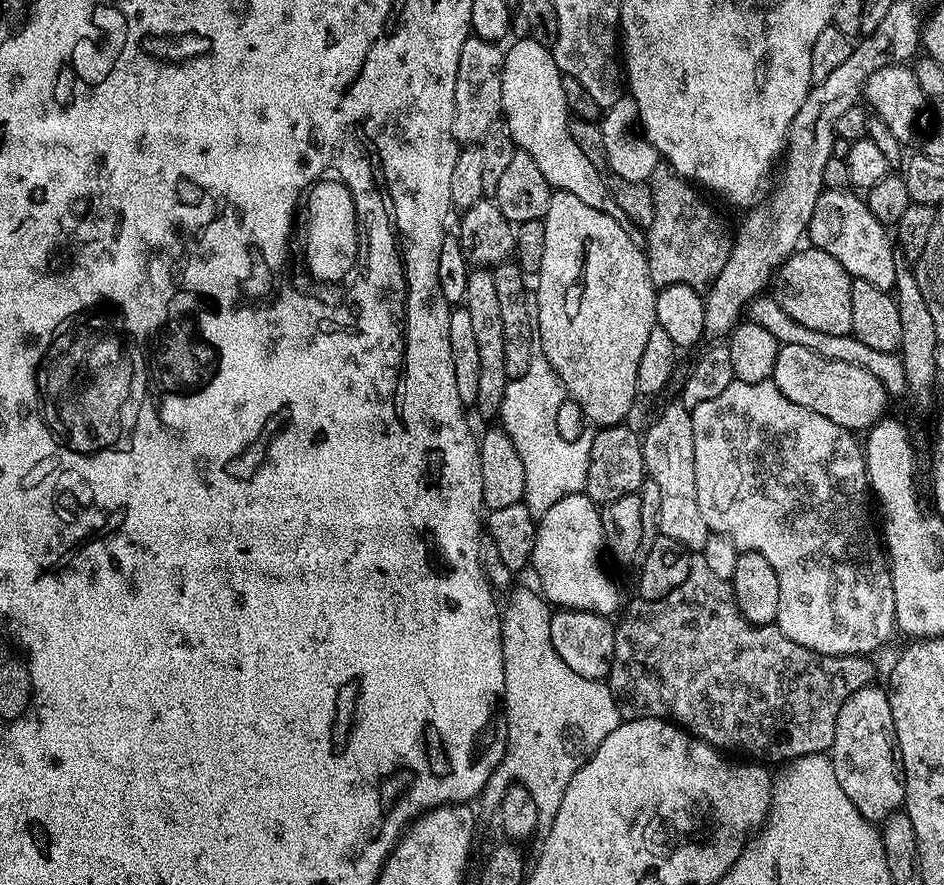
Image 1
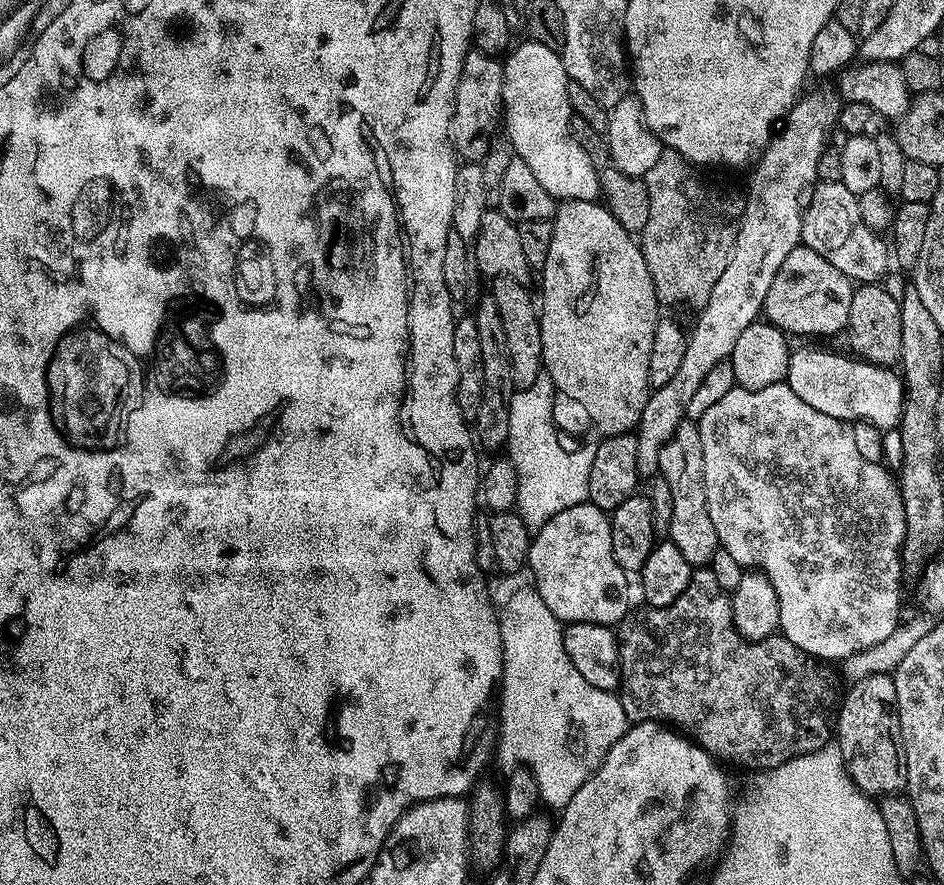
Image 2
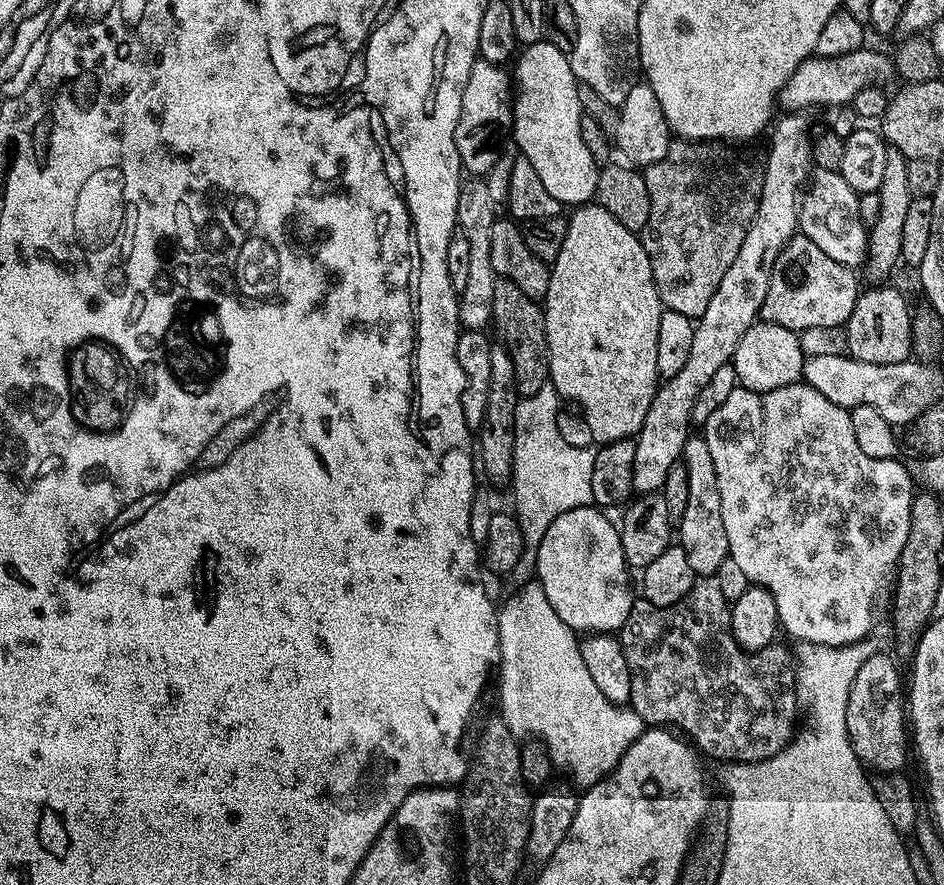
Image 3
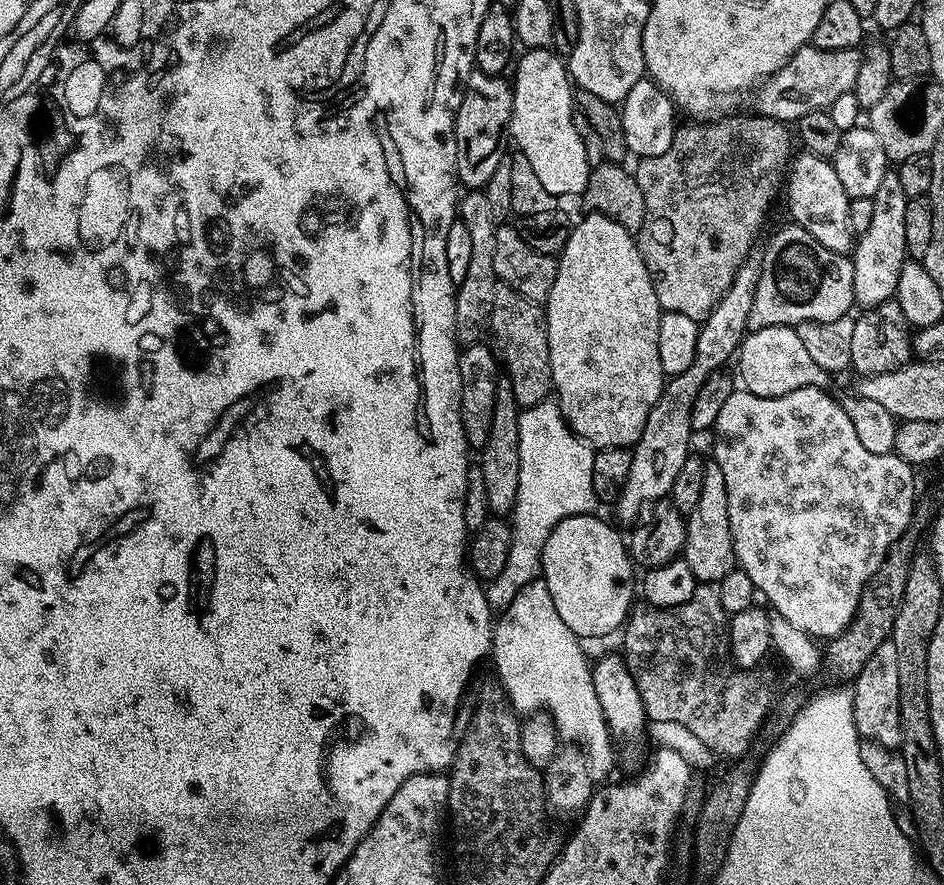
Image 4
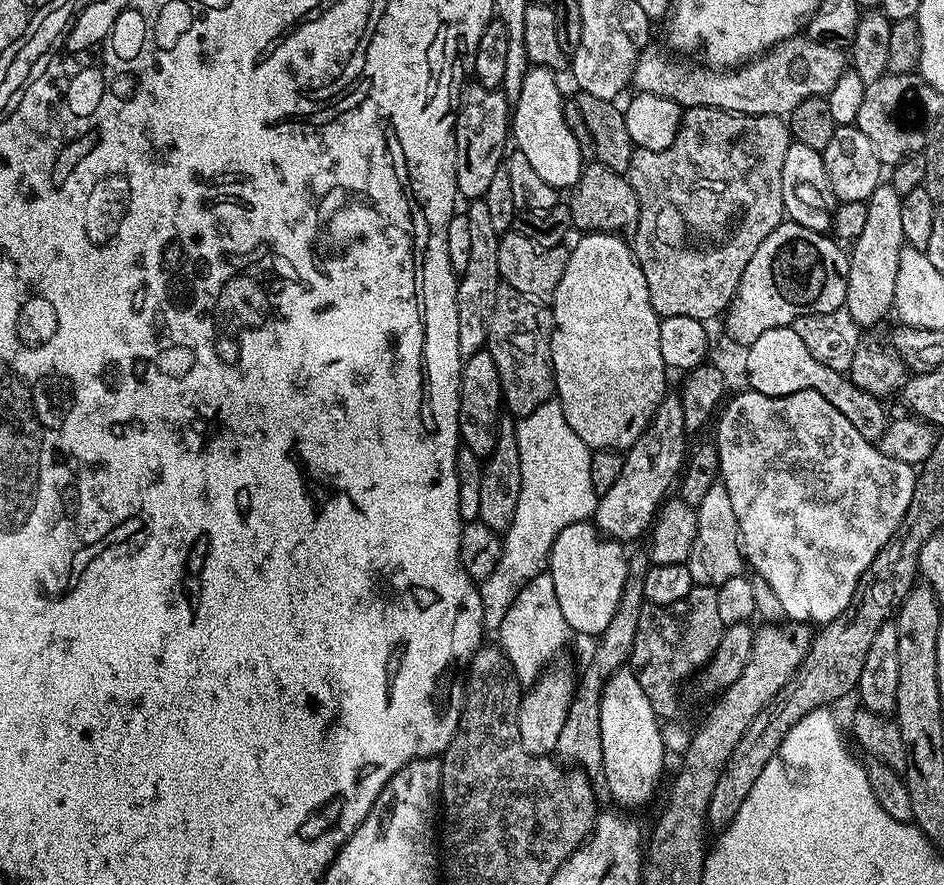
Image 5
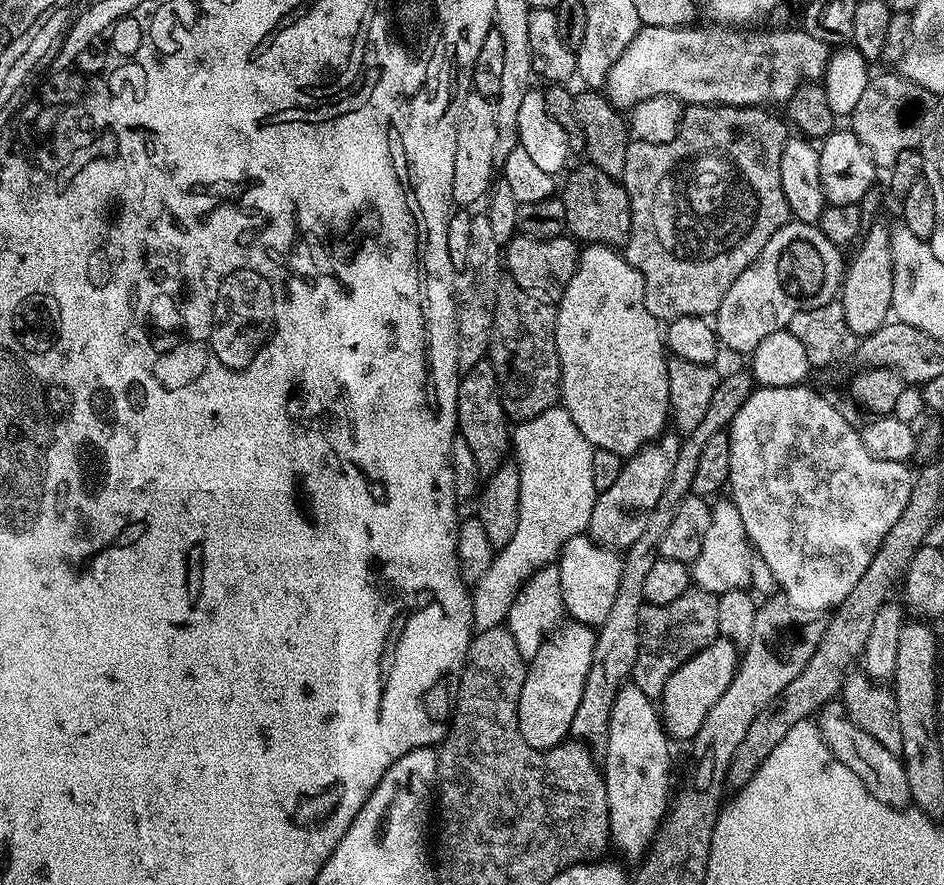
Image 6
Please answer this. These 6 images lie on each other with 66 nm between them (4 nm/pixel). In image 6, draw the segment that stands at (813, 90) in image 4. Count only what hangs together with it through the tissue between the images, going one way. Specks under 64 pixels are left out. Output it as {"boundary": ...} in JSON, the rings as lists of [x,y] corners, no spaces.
{"boundary":[[[644,26],[641,27],[640,33],[634,38],[634,42],[630,42],[630,46],[626,46],[626,50],[622,54],[622,58],[618,58],[618,62],[614,62],[614,66],[608,75],[606,85],[606,95],[617,108],[628,110],[635,106],[638,102],[649,100],[651,96],[671,96],[678,98],[681,105],[689,104],[729,104],[730,106],[738,106],[739,108],[758,108],[761,106],[772,106],[768,104],[787,105],[792,95],[795,94],[804,84],[815,84],[823,81],[824,72],[828,69],[828,58],[830,55],[829,45],[818,42],[818,38],[810,38],[810,34],[804,32],[803,27],[784,28],[781,32],[768,32],[760,34],[757,37],[748,38],[742,36],[741,31],[732,30],[730,34],[722,32],[703,32],[700,28],[692,28],[693,26],[681,26],[679,28],[671,28],[670,26]]]}

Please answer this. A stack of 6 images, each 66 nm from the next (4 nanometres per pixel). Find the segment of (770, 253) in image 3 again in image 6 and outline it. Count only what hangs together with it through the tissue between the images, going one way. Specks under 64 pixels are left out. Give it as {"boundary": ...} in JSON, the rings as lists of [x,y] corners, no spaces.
{"boundary":[[[668,430],[625,459],[622,474],[618,474],[614,486],[596,497],[594,514],[588,523],[588,532],[596,543],[613,550],[625,550],[642,537],[650,514],[655,513],[658,500],[666,490],[674,462],[678,459],[681,441],[675,431]]]}

